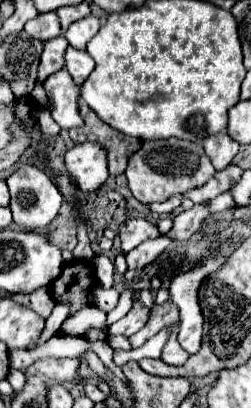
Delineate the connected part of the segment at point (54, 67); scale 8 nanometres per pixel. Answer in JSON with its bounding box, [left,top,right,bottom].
[38,36,68,82]

